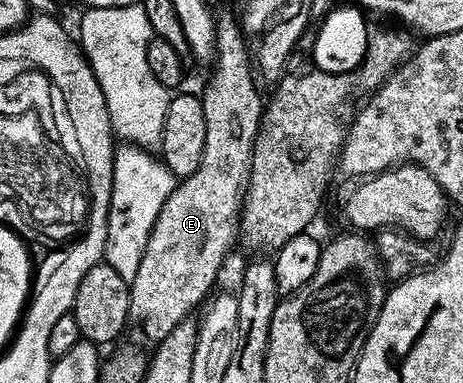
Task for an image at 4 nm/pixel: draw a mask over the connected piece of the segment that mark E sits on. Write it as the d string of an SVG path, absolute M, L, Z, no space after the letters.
M229 17L217 21L217 55L211 65L213 78L201 97L203 119L207 123L207 143L203 143L203 159L199 159L199 167L192 175L176 182L167 203L161 208L143 259L139 263L139 271L129 286L129 325L137 328L150 343L162 341L164 337L171 335L177 324L186 320L192 314L189 312L205 296L210 296L209 288L216 283L225 256L232 251L233 244L236 246L239 241L241 206L245 204L245 186L249 184L253 144L257 132L261 130L263 97L261 101L257 94L258 78L251 60L250 46L249 49L245 46L246 34L234 18L233 21Z

